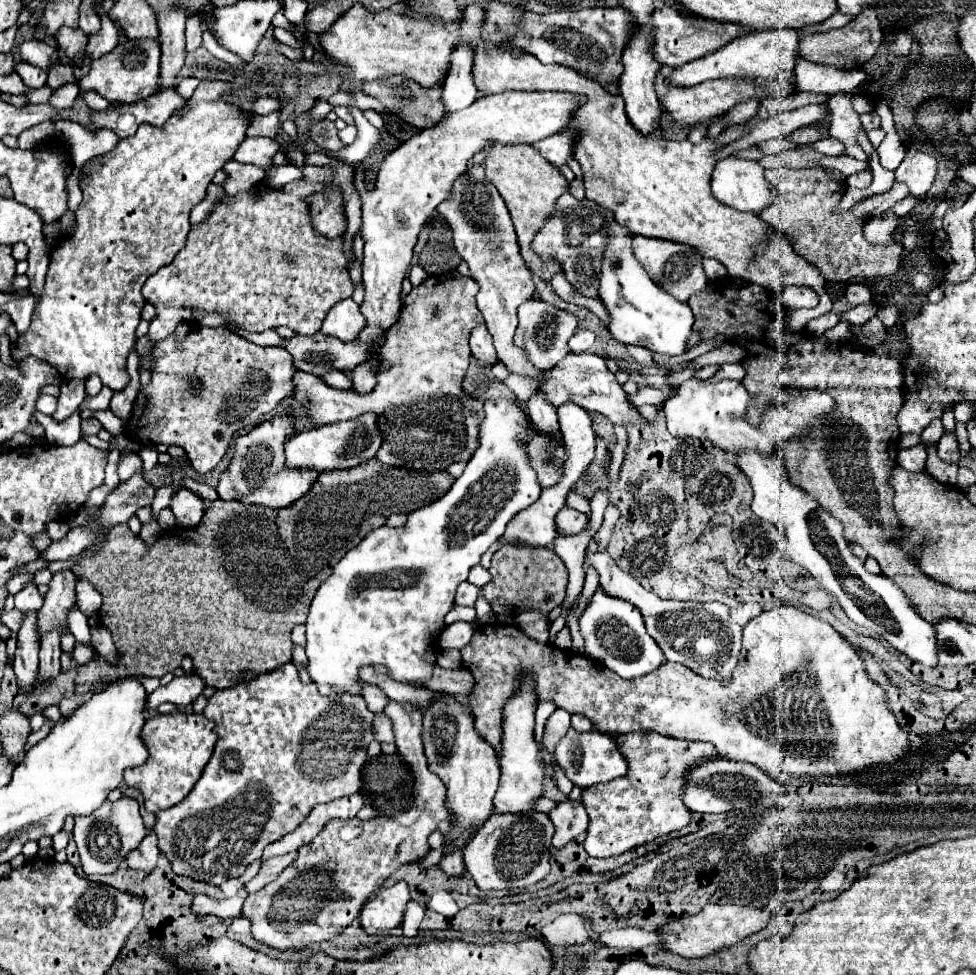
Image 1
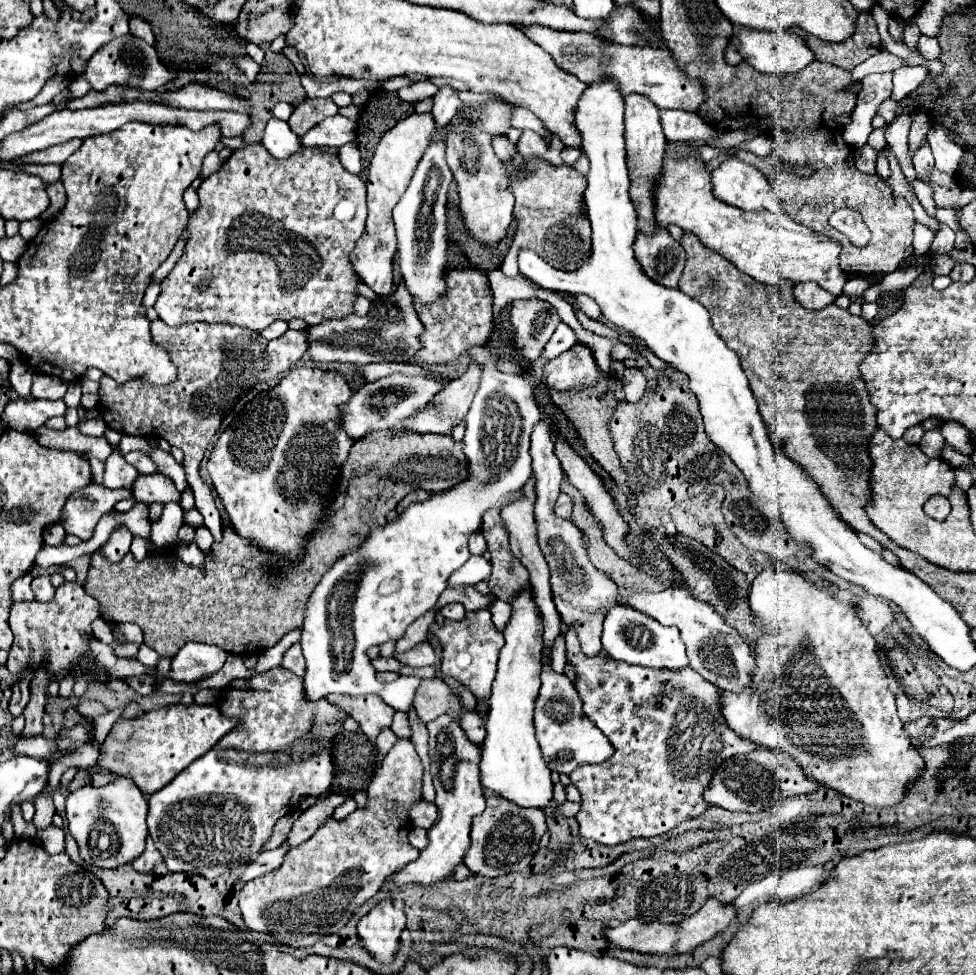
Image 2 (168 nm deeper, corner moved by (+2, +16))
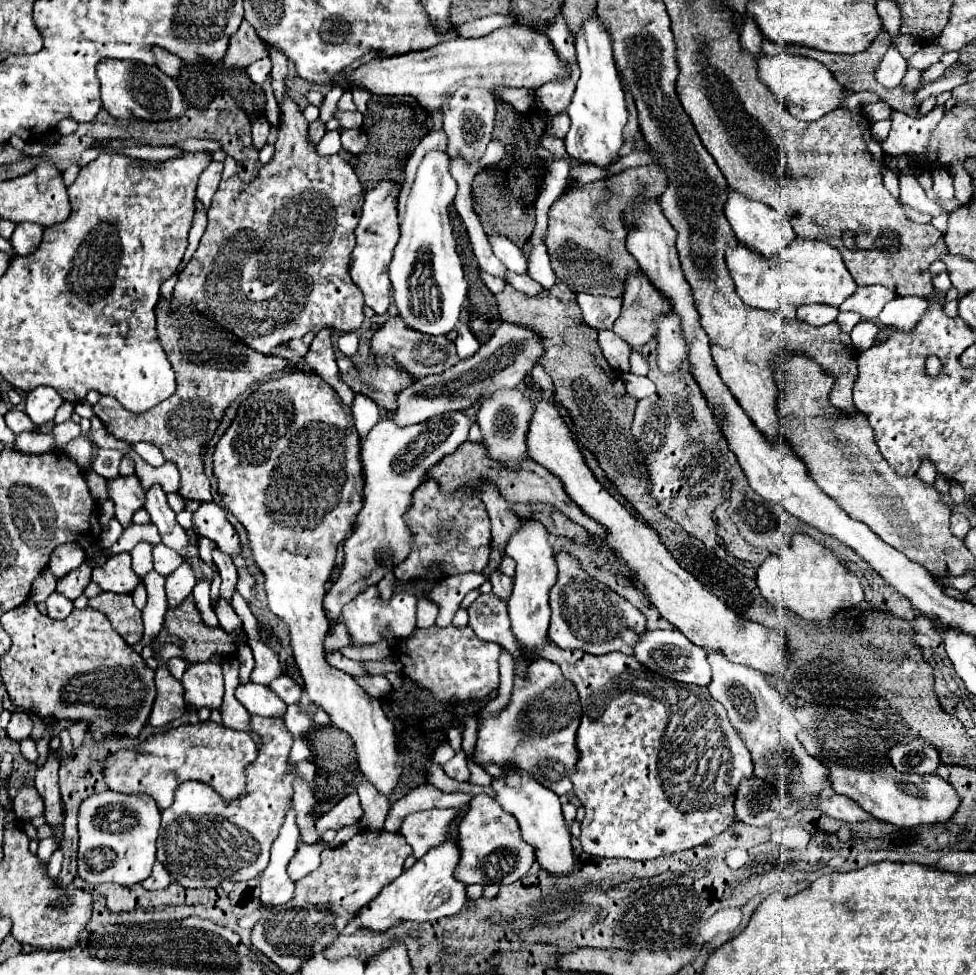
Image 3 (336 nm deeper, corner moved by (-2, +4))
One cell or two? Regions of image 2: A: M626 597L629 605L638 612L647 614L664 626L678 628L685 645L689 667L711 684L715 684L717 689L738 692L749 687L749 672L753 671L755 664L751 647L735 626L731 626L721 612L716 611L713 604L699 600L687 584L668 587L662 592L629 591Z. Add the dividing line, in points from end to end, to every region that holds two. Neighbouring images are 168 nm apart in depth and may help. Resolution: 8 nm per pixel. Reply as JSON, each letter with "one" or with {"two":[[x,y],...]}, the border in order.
{"A":"one"}

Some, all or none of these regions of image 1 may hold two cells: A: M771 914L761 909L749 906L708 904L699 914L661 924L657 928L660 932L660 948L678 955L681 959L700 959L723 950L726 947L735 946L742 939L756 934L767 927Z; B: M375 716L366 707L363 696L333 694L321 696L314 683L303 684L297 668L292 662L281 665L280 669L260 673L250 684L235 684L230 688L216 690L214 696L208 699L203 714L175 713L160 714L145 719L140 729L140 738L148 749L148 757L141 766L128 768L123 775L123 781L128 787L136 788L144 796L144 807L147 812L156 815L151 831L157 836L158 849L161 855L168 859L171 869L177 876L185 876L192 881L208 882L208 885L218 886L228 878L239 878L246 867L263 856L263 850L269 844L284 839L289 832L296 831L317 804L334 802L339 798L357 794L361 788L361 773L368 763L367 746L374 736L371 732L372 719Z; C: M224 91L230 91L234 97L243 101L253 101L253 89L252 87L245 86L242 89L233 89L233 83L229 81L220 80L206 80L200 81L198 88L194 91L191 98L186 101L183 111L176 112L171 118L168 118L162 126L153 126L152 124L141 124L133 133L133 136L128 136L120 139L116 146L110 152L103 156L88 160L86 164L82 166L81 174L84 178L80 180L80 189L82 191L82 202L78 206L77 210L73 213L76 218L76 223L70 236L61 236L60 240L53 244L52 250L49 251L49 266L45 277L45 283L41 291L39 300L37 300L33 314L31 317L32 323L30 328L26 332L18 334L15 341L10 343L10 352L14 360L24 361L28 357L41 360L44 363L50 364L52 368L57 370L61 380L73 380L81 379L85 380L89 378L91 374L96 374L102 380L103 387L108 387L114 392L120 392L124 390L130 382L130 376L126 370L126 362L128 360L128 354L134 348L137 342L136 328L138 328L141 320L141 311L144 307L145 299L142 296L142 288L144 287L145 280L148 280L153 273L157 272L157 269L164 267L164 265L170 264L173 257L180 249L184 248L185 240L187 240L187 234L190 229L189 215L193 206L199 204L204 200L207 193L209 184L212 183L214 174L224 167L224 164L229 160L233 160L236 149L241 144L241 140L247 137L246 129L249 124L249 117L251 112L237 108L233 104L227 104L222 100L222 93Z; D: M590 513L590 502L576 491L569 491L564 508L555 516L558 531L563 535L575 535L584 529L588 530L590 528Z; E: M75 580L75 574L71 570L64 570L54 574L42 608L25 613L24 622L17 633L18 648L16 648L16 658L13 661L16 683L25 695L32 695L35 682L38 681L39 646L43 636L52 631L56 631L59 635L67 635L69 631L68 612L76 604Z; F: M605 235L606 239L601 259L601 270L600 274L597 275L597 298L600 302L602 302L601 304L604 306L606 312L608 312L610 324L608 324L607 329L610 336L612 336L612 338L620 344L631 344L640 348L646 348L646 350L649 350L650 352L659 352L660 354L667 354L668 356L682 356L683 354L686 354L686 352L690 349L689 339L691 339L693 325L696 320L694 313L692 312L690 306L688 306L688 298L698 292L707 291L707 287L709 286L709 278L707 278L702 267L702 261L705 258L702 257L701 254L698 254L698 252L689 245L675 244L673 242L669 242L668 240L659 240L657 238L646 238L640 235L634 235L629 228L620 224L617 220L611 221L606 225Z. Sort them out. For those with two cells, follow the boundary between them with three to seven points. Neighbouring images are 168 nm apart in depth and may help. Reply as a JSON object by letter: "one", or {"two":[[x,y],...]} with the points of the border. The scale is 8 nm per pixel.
{"A":"one","B":{"two":[[203,712],[214,724],[213,731],[217,739],[202,774],[179,802],[154,814]]},"C":"one","D":{"two":[[565,506],[568,505],[578,509],[586,517],[585,528]]},"E":{"two":[[37,611],[35,626],[36,635],[40,639]]},"F":{"two":[[634,235],[631,241],[634,255],[647,275],[669,295],[686,302]]}}

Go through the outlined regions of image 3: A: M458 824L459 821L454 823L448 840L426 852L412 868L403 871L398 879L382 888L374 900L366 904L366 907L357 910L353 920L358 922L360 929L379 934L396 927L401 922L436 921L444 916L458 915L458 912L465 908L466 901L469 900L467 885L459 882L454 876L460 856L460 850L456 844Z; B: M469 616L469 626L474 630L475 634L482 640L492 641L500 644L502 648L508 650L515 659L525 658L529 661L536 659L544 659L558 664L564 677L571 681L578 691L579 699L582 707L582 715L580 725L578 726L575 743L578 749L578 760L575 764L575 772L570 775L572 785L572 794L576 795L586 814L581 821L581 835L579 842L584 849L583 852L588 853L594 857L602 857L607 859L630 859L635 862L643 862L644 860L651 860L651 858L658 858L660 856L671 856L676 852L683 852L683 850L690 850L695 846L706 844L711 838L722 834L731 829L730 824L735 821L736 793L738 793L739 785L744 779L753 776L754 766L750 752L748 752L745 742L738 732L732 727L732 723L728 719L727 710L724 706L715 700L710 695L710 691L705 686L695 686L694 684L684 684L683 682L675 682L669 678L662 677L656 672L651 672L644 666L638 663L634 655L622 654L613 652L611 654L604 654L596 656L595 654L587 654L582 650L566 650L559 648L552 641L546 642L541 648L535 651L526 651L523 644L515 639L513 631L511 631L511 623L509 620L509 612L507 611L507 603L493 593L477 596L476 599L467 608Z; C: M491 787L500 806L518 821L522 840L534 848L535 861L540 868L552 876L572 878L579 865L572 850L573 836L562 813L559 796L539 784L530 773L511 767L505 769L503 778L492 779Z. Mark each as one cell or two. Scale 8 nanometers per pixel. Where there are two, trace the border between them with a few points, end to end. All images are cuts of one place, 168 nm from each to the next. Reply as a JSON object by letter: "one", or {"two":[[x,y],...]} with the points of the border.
{"A":"one","B":"one","C":"one"}

